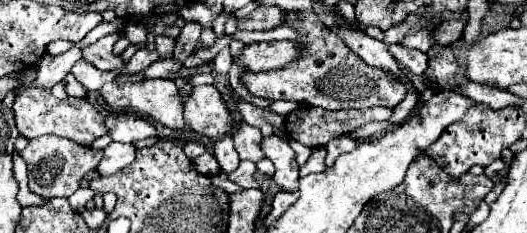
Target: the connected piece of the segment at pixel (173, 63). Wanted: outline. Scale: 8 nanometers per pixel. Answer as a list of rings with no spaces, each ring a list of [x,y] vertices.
[[[164,59],[164,61],[156,61],[156,63],[148,65],[148,67],[142,71],[142,75],[144,75],[146,79],[152,79],[152,77],[170,79],[172,75],[178,77],[178,71],[180,71],[182,67],[184,67],[184,65],[182,65],[180,61],[176,61],[176,59]]]

